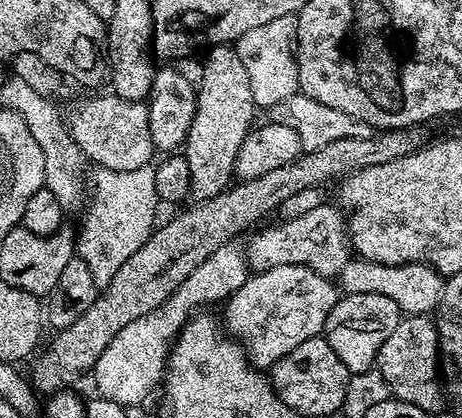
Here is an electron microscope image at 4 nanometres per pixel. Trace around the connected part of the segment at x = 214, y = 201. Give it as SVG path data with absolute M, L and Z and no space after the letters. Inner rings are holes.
M412 128L385 129L380 133L374 133L371 137L343 137L340 141L330 141L329 144L323 145L323 149L302 150L301 154L295 157L295 161L291 161L287 165L278 165L276 169L263 173L263 177L234 182L229 185L234 185L234 187L226 186L224 189L202 198L205 199L202 203L181 209L186 209L186 211L179 212L174 219L167 220L165 224L162 222L154 230L150 239L141 248L136 249L135 253L127 258L127 261L123 262L108 286L98 294L97 300L91 305L91 309L87 309L87 313L83 313L83 317L79 317L79 321L75 321L75 325L60 328L54 334L57 336L50 341L49 348L45 352L42 350L32 360L34 363L31 382L34 391L48 397L57 391L63 391L77 385L73 383L79 382L84 375L86 378L92 372L93 366L99 361L99 357L103 357L103 349L107 349L107 345L111 345L111 337L115 337L115 333L119 333L119 329L123 329L123 325L131 325L131 321L135 321L135 317L143 317L147 313L151 313L151 309L159 309L159 305L163 305L163 301L167 301L171 297L171 293L175 293L175 289L179 289L179 285L183 285L183 281L187 281L187 277L191 277L191 273L195 273L195 269L199 269L199 265L203 265L203 261L207 261L207 257L211 257L211 253L215 253L215 249L219 249L219 245L234 242L238 237L241 237L237 235L243 234L244 231L253 226L256 228L258 226L256 223L260 219L265 218L276 207L283 206L288 199L293 199L296 195L297 198L304 196L307 189L312 187L324 188L325 183L331 182L332 179L338 180L340 177L349 175L352 171L367 169L371 165L387 165L387 161L399 161L399 157L414 155L427 143L427 138L425 139L425 135L421 131L424 130Z

